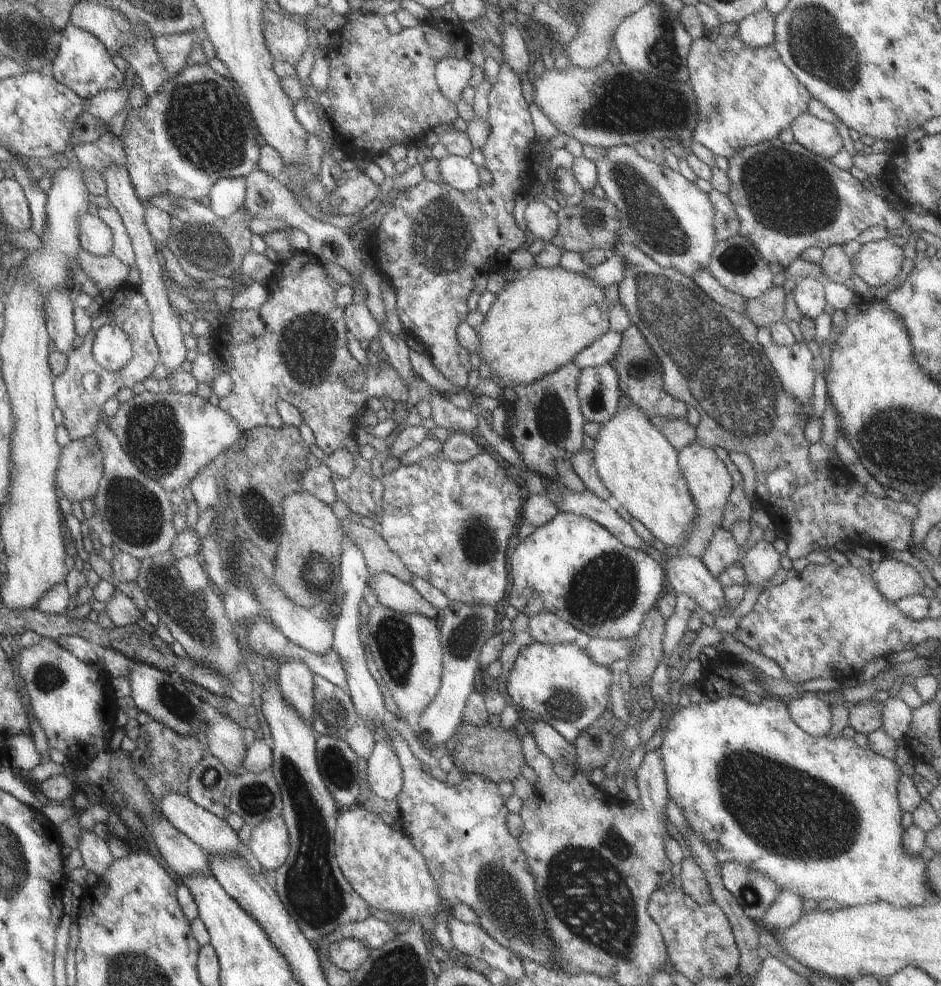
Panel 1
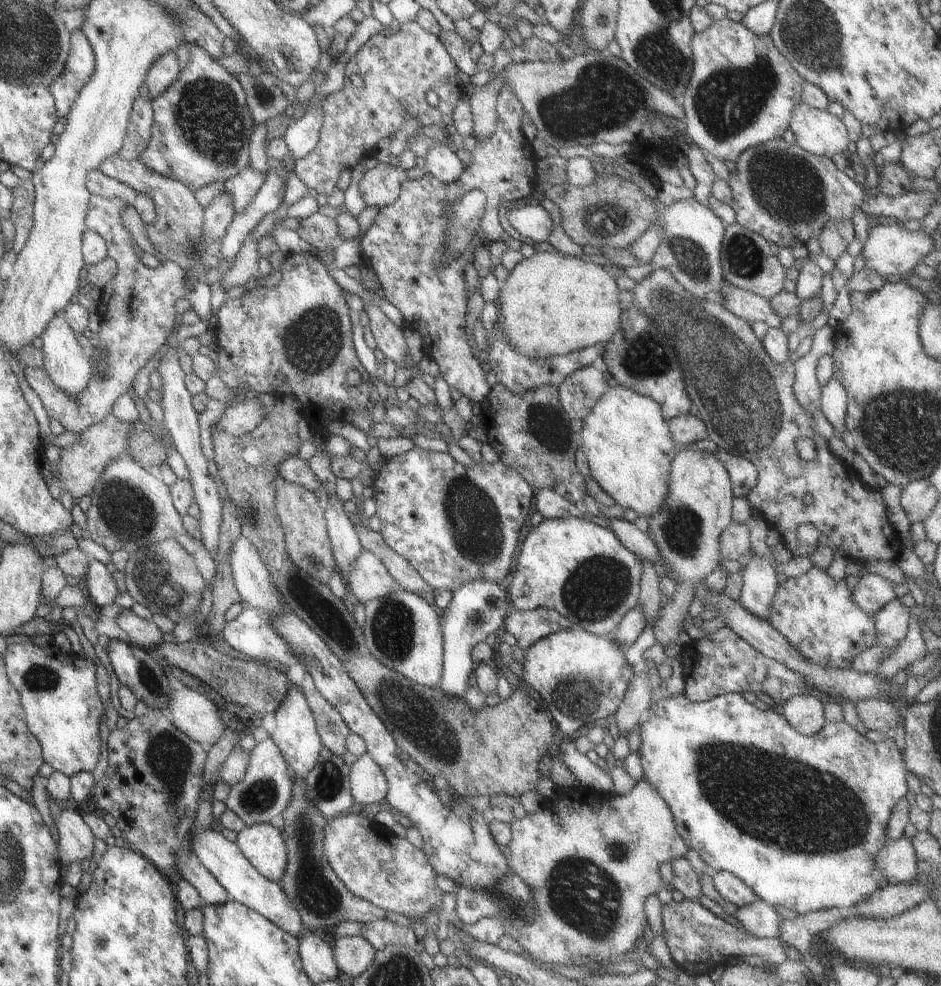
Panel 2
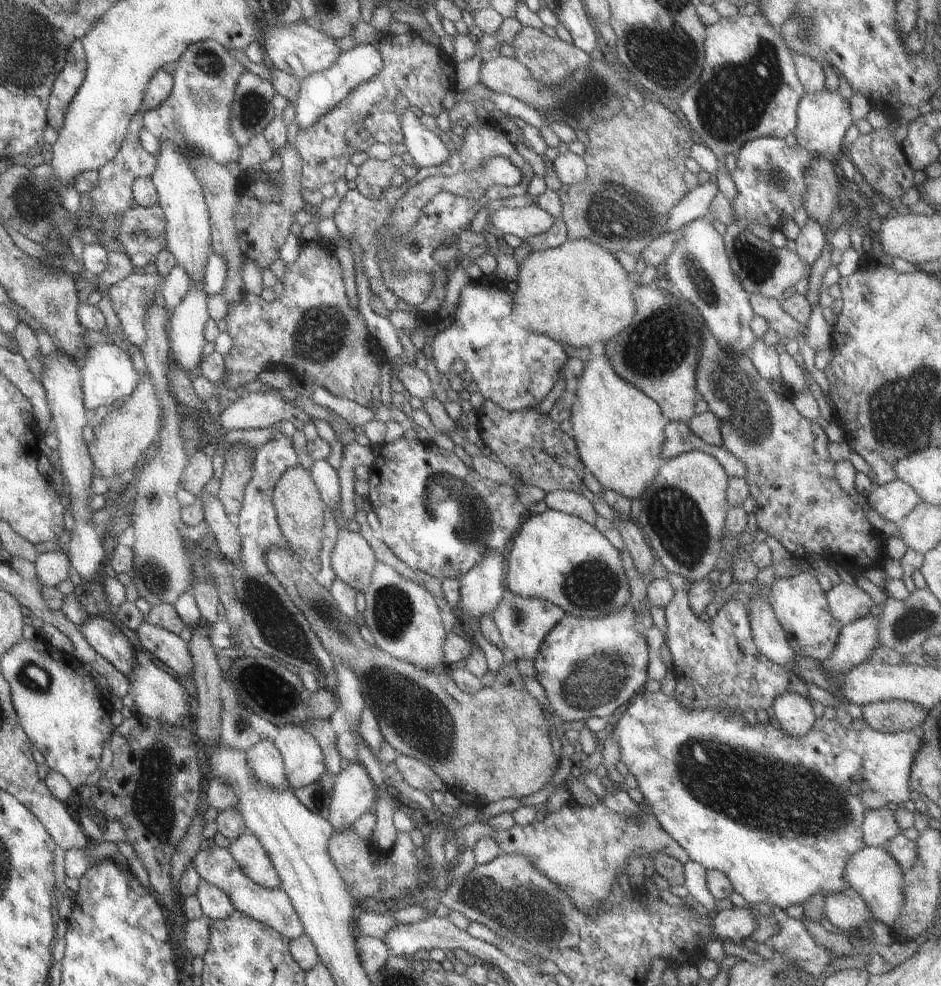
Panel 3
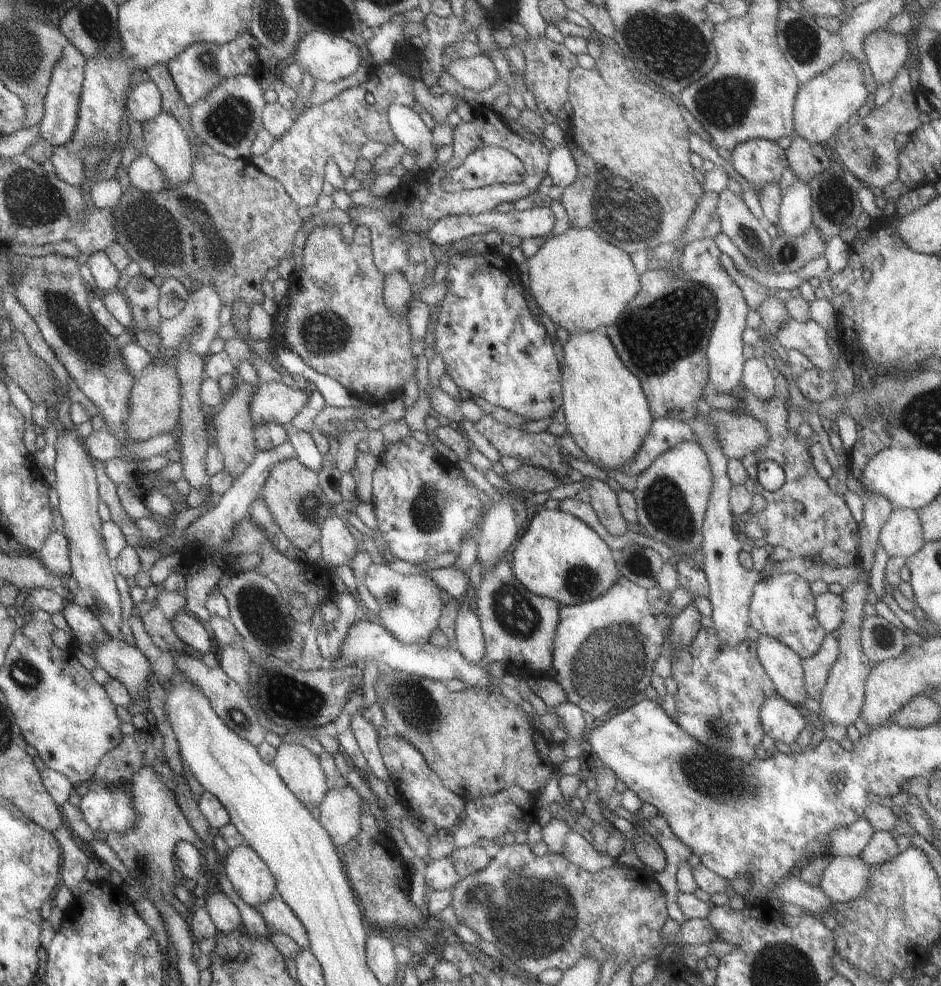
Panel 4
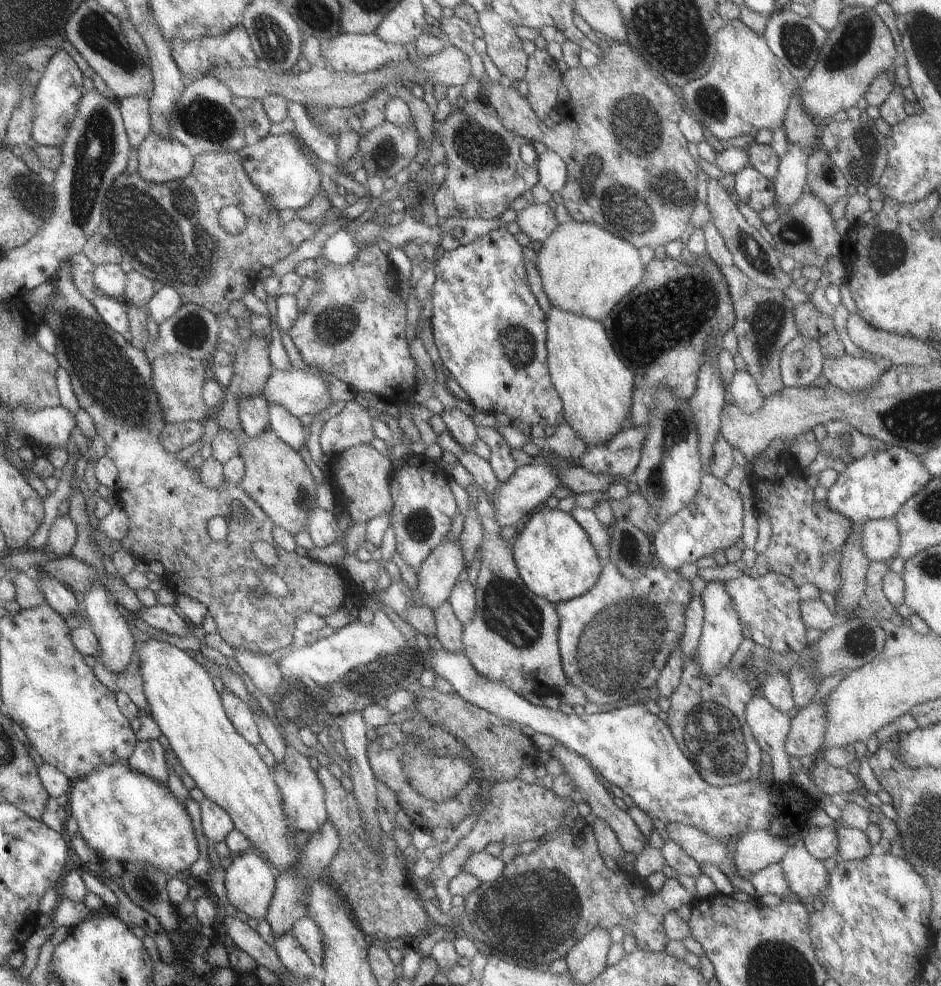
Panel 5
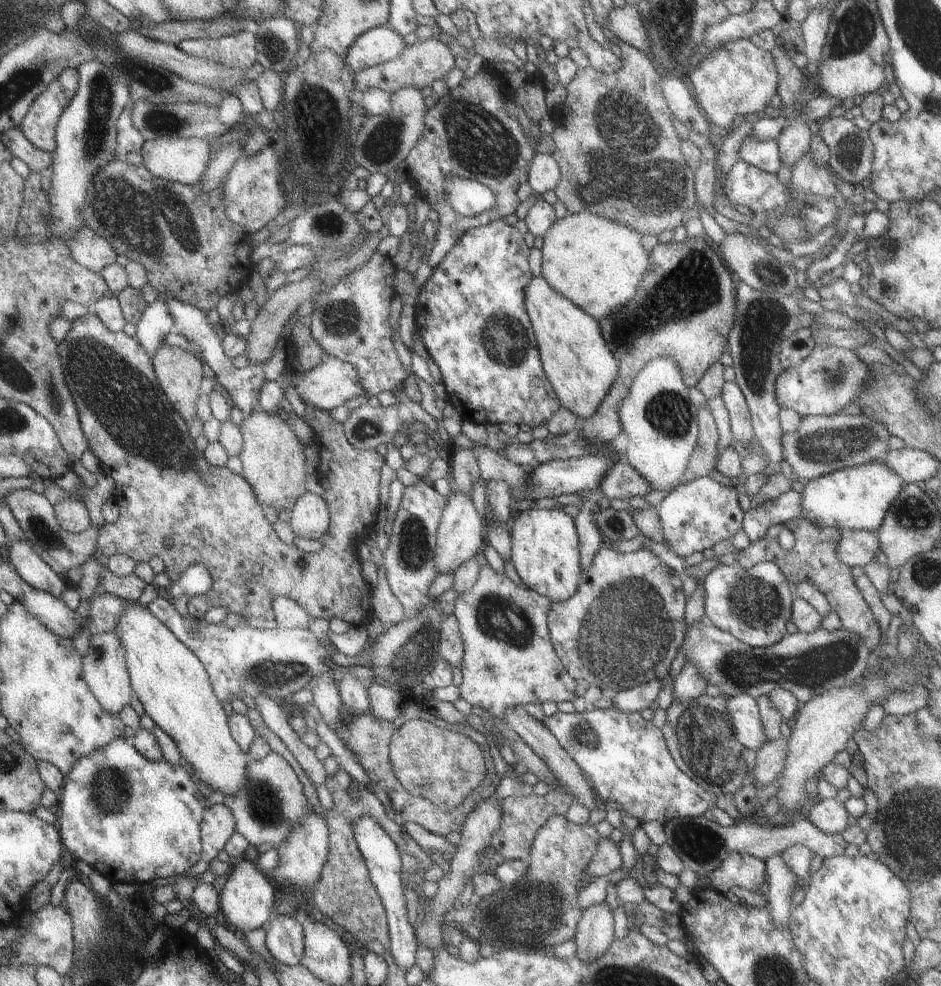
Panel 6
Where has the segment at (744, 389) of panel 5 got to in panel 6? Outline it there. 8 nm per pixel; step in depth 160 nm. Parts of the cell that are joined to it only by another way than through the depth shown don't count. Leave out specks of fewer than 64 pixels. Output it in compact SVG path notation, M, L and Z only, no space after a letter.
M725 381L722 385L720 396L727 410L732 440L749 442L752 438L752 426L743 393L735 381Z

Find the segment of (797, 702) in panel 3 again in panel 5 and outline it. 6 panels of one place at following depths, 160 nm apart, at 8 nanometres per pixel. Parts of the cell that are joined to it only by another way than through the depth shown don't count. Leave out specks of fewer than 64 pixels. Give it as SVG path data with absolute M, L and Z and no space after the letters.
M757 693L749 699L743 714L760 750L771 758L773 785L782 787L791 782L788 756L784 751L784 742L792 721L791 714L779 712Z

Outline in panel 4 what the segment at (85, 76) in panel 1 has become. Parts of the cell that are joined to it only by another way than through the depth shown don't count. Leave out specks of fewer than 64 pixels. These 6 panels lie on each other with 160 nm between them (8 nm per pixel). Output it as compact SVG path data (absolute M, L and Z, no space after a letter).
M67 44L51 68L49 85L45 96L43 96L43 115L37 124L37 130L39 139L49 142L53 147L69 143L73 132L75 132L75 118L77 118L77 106L79 106L85 64L85 58L73 46Z

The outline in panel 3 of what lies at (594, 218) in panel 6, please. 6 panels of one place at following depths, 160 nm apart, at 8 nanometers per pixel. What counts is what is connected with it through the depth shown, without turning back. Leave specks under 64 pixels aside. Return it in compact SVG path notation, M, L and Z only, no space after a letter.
M585 238L567 239L555 248L527 254L519 264L514 282L517 290L513 294L513 314L525 324L525 328L574 348L589 349L592 344L607 343L629 325L635 314L631 298L633 284L627 272L609 250Z

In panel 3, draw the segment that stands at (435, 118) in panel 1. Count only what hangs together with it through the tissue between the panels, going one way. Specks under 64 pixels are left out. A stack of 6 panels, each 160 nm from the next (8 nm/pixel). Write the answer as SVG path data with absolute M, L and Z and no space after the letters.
M413 30L379 38L375 45L381 54L380 70L357 84L329 112L321 114L319 120L307 128L297 128L297 134L289 145L301 160L301 190L314 191L325 183L342 178L349 157L354 153L362 152L375 143L399 143L401 138L394 112L396 96L401 95L409 106L415 106L424 114L437 117L445 94L455 89L455 70L439 52L439 46L427 44Z

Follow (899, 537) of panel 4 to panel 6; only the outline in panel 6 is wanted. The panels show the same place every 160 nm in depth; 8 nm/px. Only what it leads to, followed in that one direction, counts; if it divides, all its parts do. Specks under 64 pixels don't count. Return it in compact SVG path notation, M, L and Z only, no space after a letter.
M844 530L835 554L849 568L855 565L865 565L867 562L880 558L878 536L875 531Z

